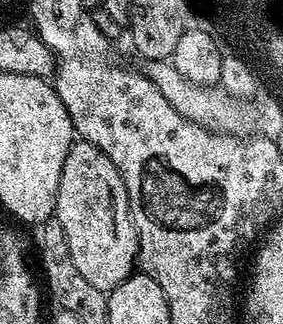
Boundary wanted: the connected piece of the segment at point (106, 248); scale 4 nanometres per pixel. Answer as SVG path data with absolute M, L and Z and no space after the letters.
M78 139L69 147L69 153L63 162L55 218L63 226L63 234L67 234L67 246L71 250L71 262L75 262L75 270L79 270L79 274L83 274L83 278L87 278L91 286L108 294L118 288L127 277L134 275L135 265L138 263L137 231L133 225L133 215L129 213L129 199L123 186L123 178L115 162L111 162L111 158L103 154L103 150L91 146L83 139Z

